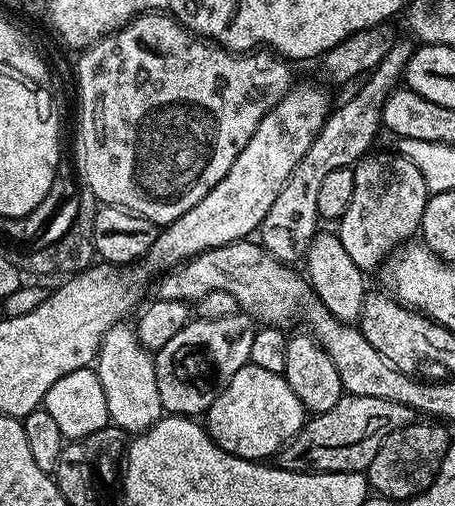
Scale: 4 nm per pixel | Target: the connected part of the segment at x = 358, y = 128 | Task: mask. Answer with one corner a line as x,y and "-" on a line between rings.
409,39
401,40
391,44
388,54
384,54
374,71
357,85
359,88
355,90
354,96
348,97
339,108
337,105
326,117
320,134
316,134
312,146
308,146
308,154
304,154
304,158
296,162
296,170
288,174
288,182
284,182
280,194
276,194
276,202
272,202
268,214
264,214
260,243
281,264
297,265
297,260
299,263
305,257
311,238
319,231
320,217
316,202
320,186
324,182
324,174
349,168
371,151
370,143
377,138
382,128
382,104
399,87
406,71
406,63
410,61
415,49

